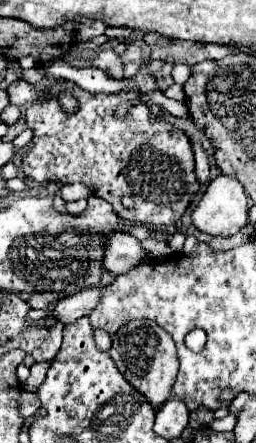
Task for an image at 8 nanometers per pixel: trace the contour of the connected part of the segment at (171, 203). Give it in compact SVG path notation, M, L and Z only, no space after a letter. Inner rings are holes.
M65 81L57 83L53 89L69 91L79 109L75 113L65 113L59 97L57 95L43 95L33 107L27 109L25 117L27 117L27 127L33 129L33 149L29 151L29 155L23 159L23 173L39 183L85 183L89 187L89 191L95 197L101 197L105 201L109 201L113 205L113 209L117 209L117 215L125 221L131 223L153 223L153 225L173 225L177 223L183 213L187 211L187 207L191 205L191 199L195 193L199 193L199 183L195 177L195 161L193 161L193 151L189 145L189 137L179 131L179 129L171 129L171 125L167 121L163 121L161 117L153 117L149 105L145 105L141 101L141 93L139 91L119 91L119 93L89 93L83 91L81 87L77 87L75 83ZM121 101L135 101L135 105L129 109L129 115L125 121L117 121L113 117L113 107ZM129 195L135 201L133 209L125 209L121 205L121 199Z

